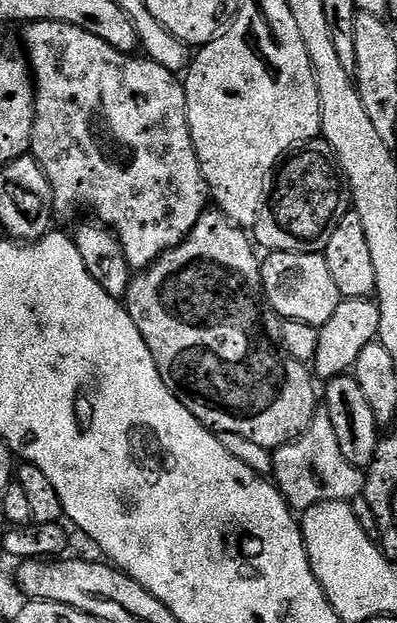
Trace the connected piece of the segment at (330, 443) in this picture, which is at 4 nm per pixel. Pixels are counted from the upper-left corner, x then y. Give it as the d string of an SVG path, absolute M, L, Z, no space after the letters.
M325 410L316 411L309 430L299 439L274 449L275 476L277 485L287 503L295 510L306 510L321 502L353 501L363 495L363 472L345 462L337 434L333 434L333 422Z

